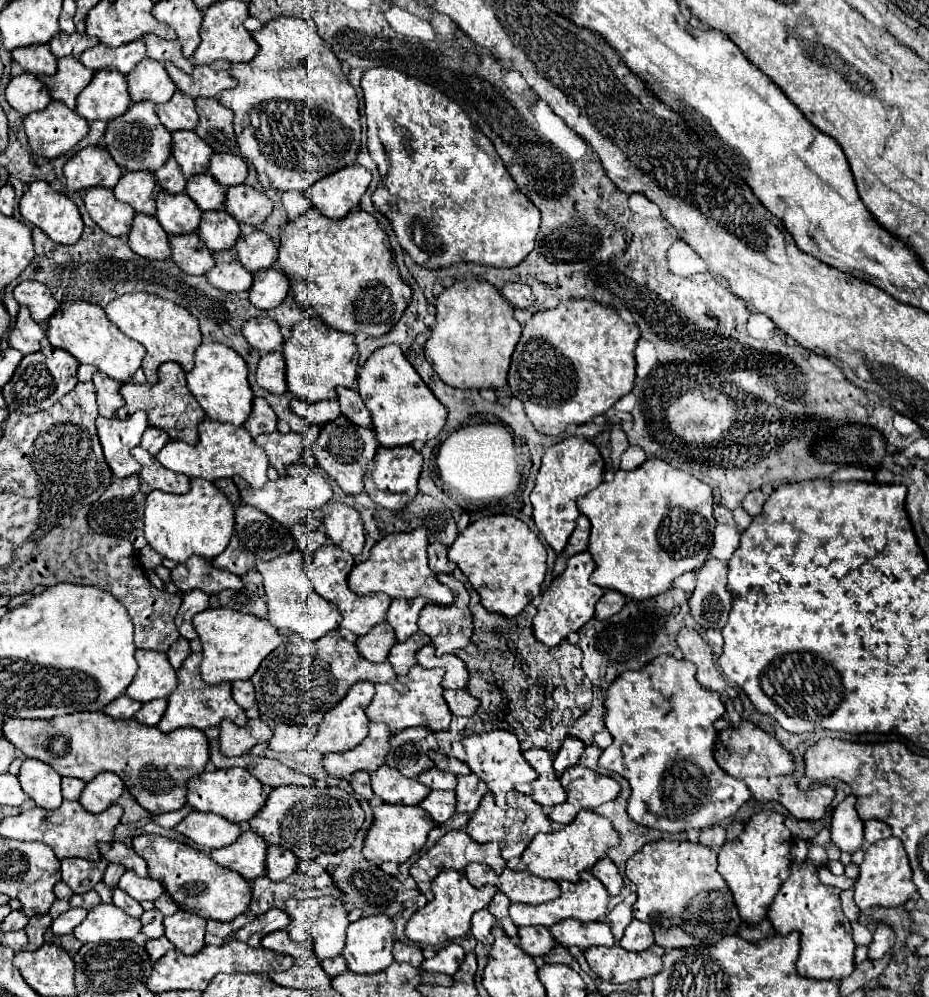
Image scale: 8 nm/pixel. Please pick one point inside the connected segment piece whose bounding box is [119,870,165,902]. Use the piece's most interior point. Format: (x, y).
(139, 888)

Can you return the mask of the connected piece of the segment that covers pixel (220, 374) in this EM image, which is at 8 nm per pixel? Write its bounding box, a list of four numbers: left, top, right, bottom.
[187,342,253,426]

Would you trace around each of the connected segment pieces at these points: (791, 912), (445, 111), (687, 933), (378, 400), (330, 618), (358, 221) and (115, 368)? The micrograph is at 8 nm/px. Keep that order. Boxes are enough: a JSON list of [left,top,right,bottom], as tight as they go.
[[767,862,855,980],[361,68,541,270],[627,840,741,950],[357,344,447,446],[257,550,341,642],[277,202,413,338],[47,302,145,384]]

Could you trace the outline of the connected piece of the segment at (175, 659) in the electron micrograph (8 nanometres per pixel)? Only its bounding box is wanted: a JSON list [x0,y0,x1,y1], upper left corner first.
[167,638,191,670]

